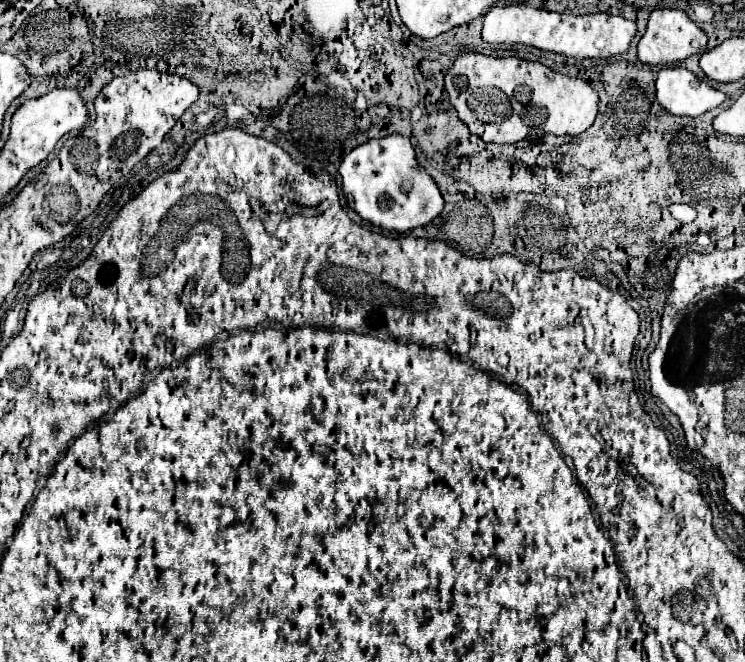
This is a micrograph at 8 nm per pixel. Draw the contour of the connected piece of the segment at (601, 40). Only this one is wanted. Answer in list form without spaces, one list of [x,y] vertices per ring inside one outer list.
[[[524,4],[494,6],[484,16],[482,40],[490,44],[526,44],[540,50],[550,50],[574,58],[610,58],[624,54],[630,40],[636,34],[636,24],[612,14],[586,14],[586,16],[566,16],[548,10],[536,10]]]

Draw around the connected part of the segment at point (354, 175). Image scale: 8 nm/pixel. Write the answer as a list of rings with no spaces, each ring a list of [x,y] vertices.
[[[392,134],[354,148],[342,160],[340,176],[348,206],[358,212],[362,220],[388,232],[404,234],[408,230],[428,226],[444,208],[438,186],[428,172],[418,166],[416,152],[406,136]]]

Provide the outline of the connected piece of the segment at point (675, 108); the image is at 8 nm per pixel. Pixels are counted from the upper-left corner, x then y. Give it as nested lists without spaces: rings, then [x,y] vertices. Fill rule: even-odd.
[[[662,68],[656,78],[656,100],[662,110],[674,116],[702,116],[708,110],[714,110],[726,100],[726,94],[714,90],[706,82],[698,80],[692,72],[684,68]]]

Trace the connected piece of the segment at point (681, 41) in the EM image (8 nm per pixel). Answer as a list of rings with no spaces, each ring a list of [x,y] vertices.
[[[658,8],[650,14],[646,34],[638,42],[638,60],[648,66],[664,66],[682,62],[694,54],[702,54],[706,50],[706,34],[684,14],[682,10]]]

